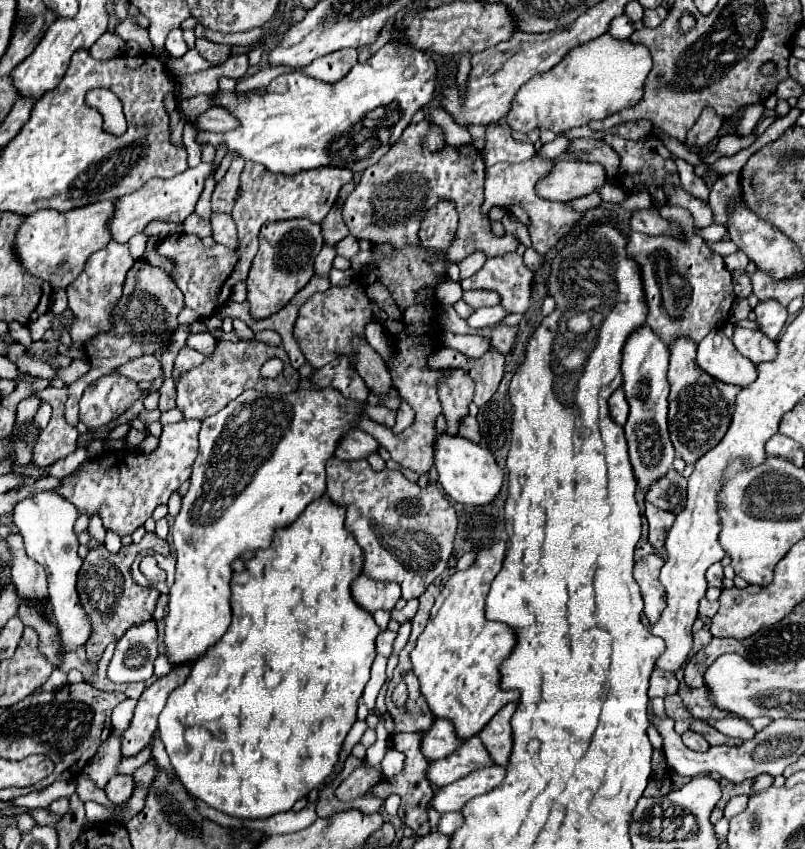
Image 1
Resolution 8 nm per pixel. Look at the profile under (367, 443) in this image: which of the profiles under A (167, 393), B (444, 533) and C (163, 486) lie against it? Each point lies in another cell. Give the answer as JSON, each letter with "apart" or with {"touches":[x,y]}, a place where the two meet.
{"A":"apart","B":{"touches":[349,460]},"C":"apart"}

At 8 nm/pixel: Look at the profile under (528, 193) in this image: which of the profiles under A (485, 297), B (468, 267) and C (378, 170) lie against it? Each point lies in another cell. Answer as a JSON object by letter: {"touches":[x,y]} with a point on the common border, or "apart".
{"A":"apart","B":"apart","C":{"touches":[483,194]}}

